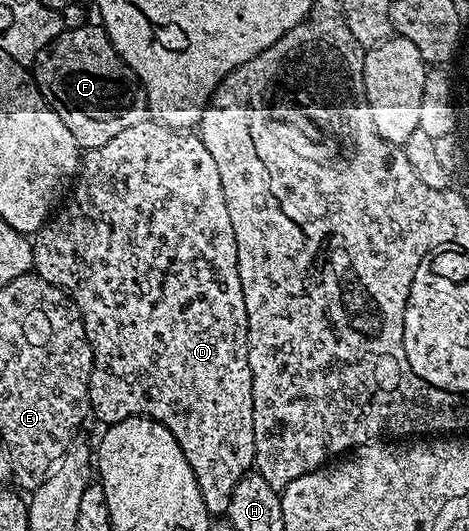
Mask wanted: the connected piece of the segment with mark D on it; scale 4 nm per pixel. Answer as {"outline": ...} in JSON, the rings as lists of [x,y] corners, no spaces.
{"outline":[[[147,119],[140,123],[132,123],[132,127],[127,127],[124,131],[120,131],[120,135],[115,135],[112,139],[108,139],[108,143],[104,143],[104,147],[96,147],[95,149],[85,150],[81,154],[76,180],[73,182],[72,188],[69,190],[70,202],[66,205],[66,210],[55,212],[46,224],[38,228],[38,232],[33,234],[33,272],[38,274],[40,279],[44,279],[48,283],[52,283],[56,288],[64,290],[66,296],[74,302],[75,309],[78,310],[82,326],[86,332],[88,343],[92,347],[92,355],[94,356],[94,366],[90,372],[90,404],[88,406],[92,417],[98,421],[103,421],[103,426],[109,427],[120,423],[124,419],[132,416],[150,417],[153,421],[159,421],[164,427],[168,427],[168,431],[172,433],[176,439],[176,443],[180,445],[180,451],[184,451],[184,459],[188,459],[188,467],[192,467],[196,483],[200,487],[200,495],[206,504],[206,510],[211,515],[225,515],[228,511],[228,503],[232,499],[232,491],[236,487],[239,479],[246,476],[247,473],[254,469],[254,452],[256,451],[256,443],[254,442],[254,404],[252,403],[252,371],[248,363],[248,319],[244,311],[244,291],[240,287],[240,275],[238,274],[238,264],[236,263],[236,235],[232,235],[232,219],[228,219],[228,203],[224,203],[224,187],[220,187],[220,171],[216,167],[212,155],[208,152],[208,147],[204,147],[201,137],[194,131],[183,131],[173,129],[167,125],[161,125],[159,121]]]}

